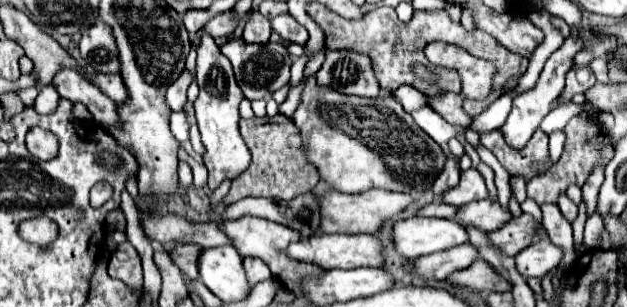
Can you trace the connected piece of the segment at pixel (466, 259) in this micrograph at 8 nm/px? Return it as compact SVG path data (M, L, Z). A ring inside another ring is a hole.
M464 243L464 245L452 247L450 251L424 255L422 259L416 259L414 261L414 269L422 277L446 279L452 273L470 267L476 259L478 259L478 249L472 243Z

